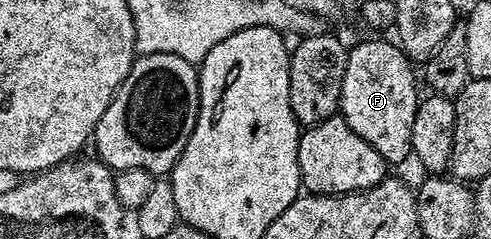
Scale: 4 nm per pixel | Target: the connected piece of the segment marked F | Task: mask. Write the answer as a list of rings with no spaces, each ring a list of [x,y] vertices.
[[[365,40],[354,48],[350,47],[348,54],[347,70],[343,74],[340,115],[344,116],[347,126],[351,126],[351,130],[355,130],[355,134],[366,140],[390,165],[410,159],[413,151],[413,144],[409,141],[411,126],[415,122],[419,103],[417,84],[413,81],[414,65],[396,43],[388,44],[385,40]]]

